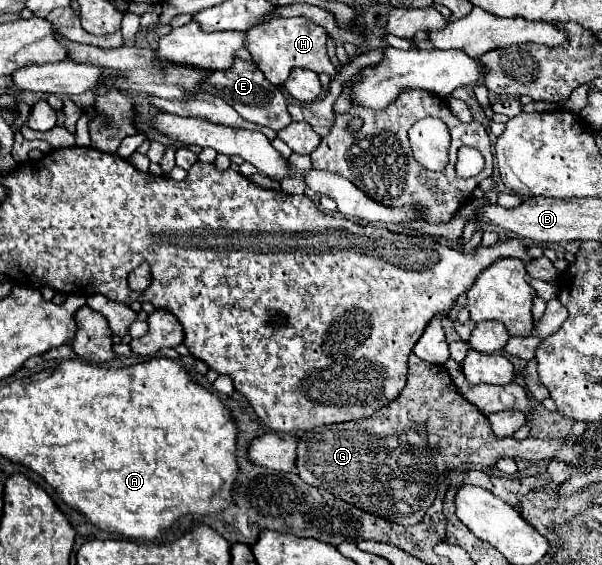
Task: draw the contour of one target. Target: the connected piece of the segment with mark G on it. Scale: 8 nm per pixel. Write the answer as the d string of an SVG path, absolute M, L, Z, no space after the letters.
M413 353L409 355L409 375L407 387L401 391L397 399L381 407L371 417L359 421L347 421L339 425L321 425L309 431L303 431L297 441L297 467L295 473L309 485L321 487L337 499L345 499L345 503L353 503L353 507L363 507L365 511L383 517L391 523L411 527L417 525L425 511L431 507L439 483L445 475L461 465L461 463L479 463L481 467L493 467L497 459L511 457L511 459L525 459L525 461L539 461L539 459L557 459L571 465L581 465L581 457L585 455L585 441L583 439L537 439L527 437L517 441L509 439L495 439L487 417L463 399L453 385L445 367L437 367L417 359Z

